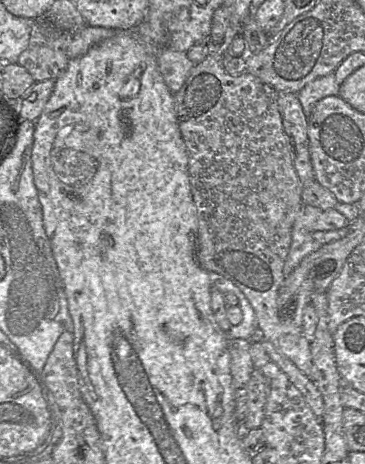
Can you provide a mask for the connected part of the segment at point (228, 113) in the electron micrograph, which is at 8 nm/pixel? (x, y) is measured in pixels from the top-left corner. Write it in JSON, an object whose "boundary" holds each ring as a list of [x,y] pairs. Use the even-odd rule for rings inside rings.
{"boundary":[[[224,56],[207,57],[204,61],[193,67],[182,87],[177,92],[173,93],[176,117],[188,153],[188,174],[193,200],[198,213],[198,259],[209,272],[215,272],[226,277],[242,291],[255,311],[258,327],[263,337],[269,340],[279,352],[288,357],[302,372],[313,380],[314,364],[311,354],[311,341],[307,339],[303,333],[292,334],[288,332],[288,329],[279,319],[277,308],[278,291],[285,279],[283,267],[290,250],[294,222],[303,205],[302,182],[295,169],[290,142],[284,130],[281,113],[278,107],[279,92],[250,73],[244,72],[239,76],[229,75],[223,63]]]}

